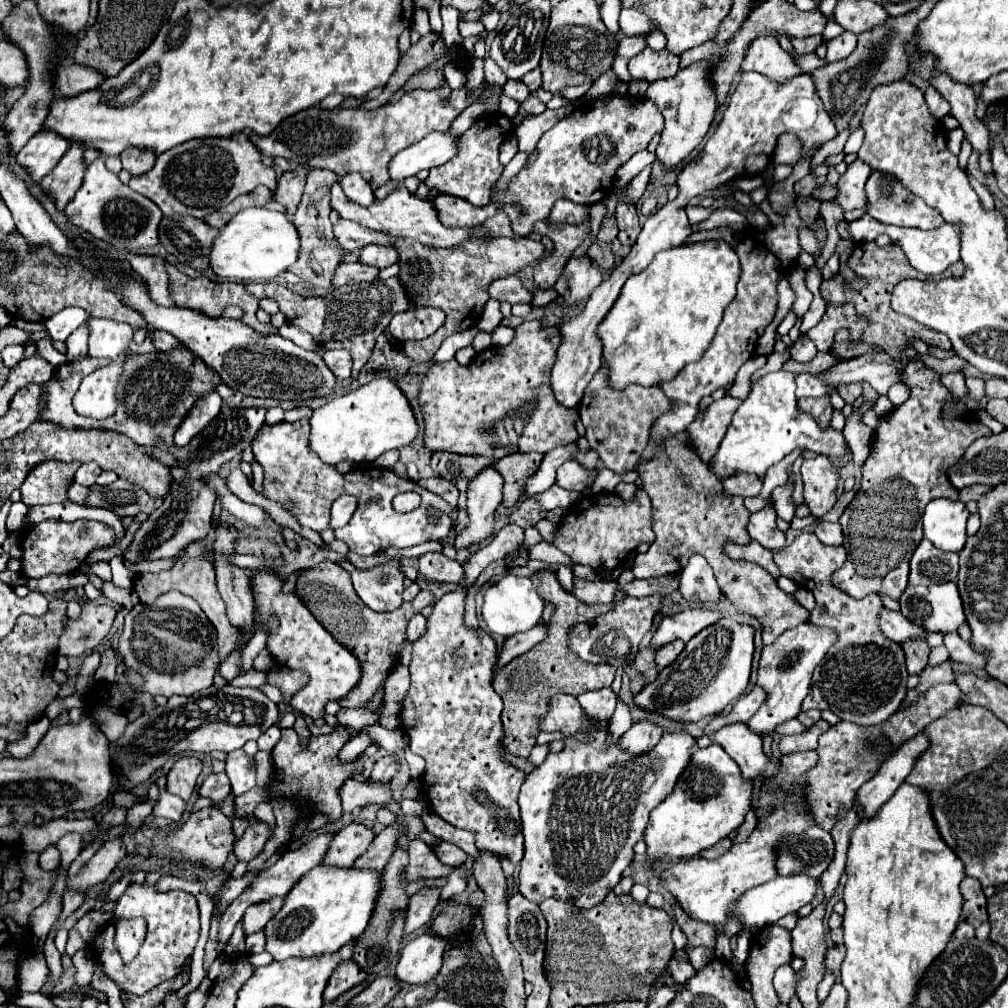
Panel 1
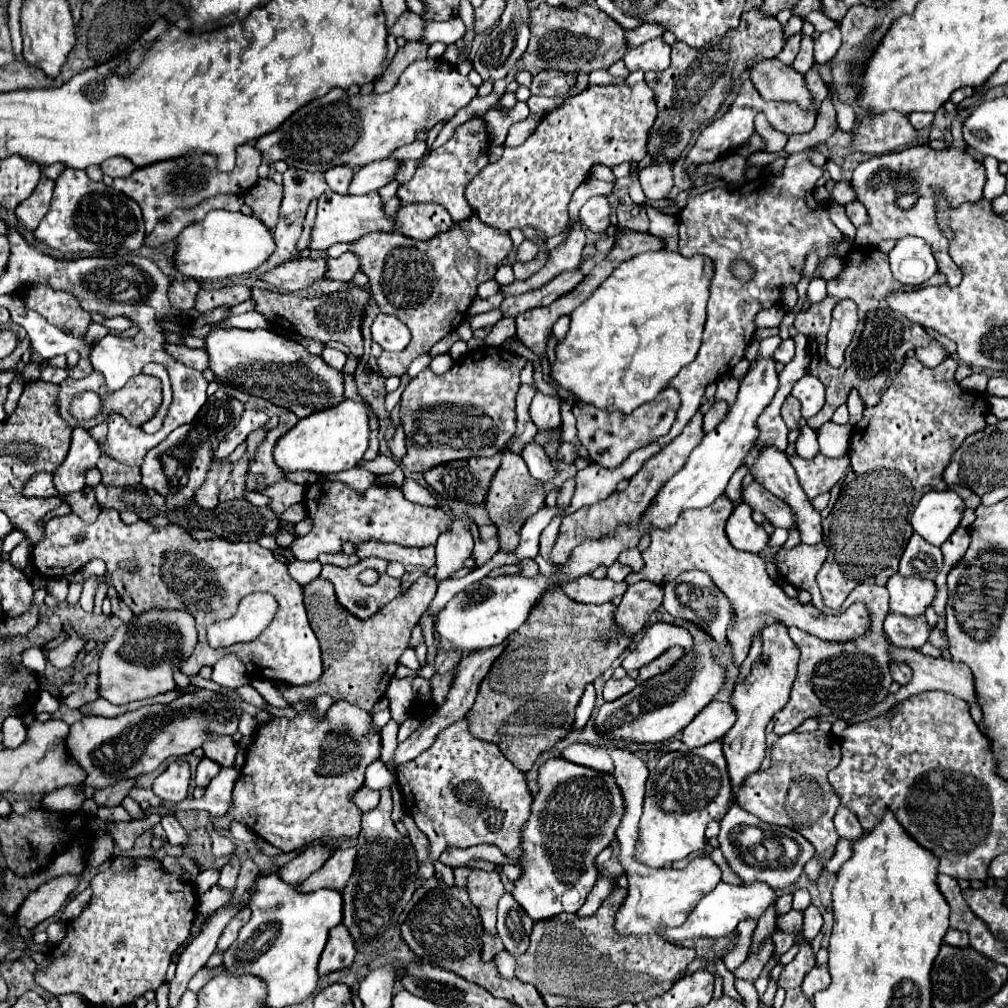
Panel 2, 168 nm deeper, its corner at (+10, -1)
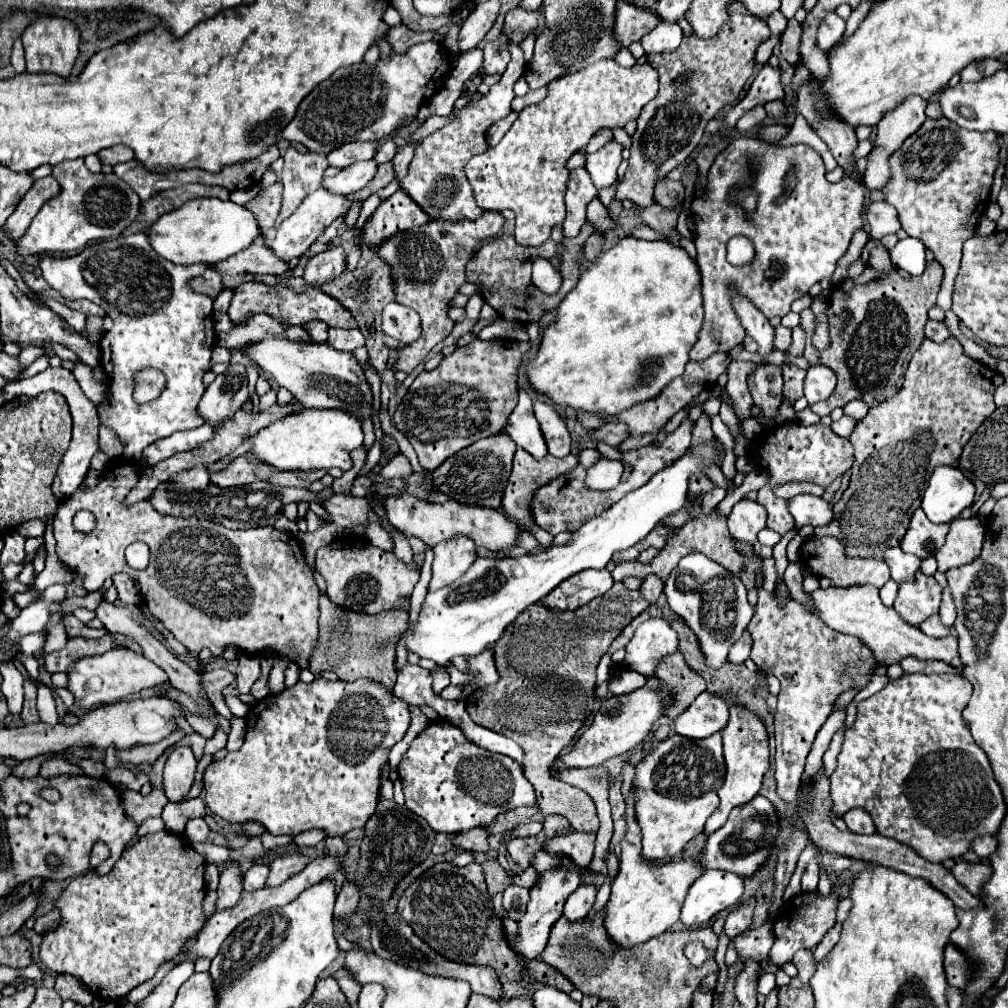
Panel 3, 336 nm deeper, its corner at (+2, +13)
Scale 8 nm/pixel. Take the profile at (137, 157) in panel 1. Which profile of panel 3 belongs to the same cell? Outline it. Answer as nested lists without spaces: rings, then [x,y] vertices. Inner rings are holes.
[[[115,145],[109,149],[103,149],[99,153],[99,159],[103,165],[117,165],[123,161],[131,161],[133,159],[133,151],[127,145]]]

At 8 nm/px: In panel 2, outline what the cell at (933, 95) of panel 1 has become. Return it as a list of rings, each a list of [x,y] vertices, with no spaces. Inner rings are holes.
[[[911,113],[909,121],[913,123],[915,129],[929,129],[933,125],[935,113]]]

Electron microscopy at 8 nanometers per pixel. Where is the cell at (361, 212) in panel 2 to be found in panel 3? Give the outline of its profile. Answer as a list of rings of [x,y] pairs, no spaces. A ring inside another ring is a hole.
[[[317,189],[315,193],[311,193],[309,197],[305,197],[305,201],[301,201],[301,205],[297,207],[297,211],[287,217],[273,239],[265,239],[265,247],[269,247],[277,259],[289,263],[291,259],[295,257],[301,257],[309,245],[341,215],[345,215],[349,211],[349,207],[353,205],[355,201],[349,201],[345,195],[333,195],[333,193],[327,193],[325,189]]]

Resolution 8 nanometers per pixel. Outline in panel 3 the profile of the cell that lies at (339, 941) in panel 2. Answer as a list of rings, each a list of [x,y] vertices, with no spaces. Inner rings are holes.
[[[345,881],[335,901],[335,915],[345,917],[353,913],[357,909],[357,903],[359,903],[359,887],[353,881]]]

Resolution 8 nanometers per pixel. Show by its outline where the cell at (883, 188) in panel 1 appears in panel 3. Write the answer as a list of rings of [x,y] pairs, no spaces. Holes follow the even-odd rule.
[[[947,117],[927,119],[921,129],[891,155],[889,165],[893,177],[883,189],[885,199],[899,211],[907,235],[921,239],[943,265],[945,277],[937,295],[937,305],[947,311],[951,307],[953,281],[961,265],[963,243],[975,235],[999,165],[997,135],[965,131]]]

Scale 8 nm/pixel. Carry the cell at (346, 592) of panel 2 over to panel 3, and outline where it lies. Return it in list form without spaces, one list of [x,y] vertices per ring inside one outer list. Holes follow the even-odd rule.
[[[351,535],[351,537],[339,537],[333,543],[321,547],[317,551],[317,571],[325,577],[327,581],[327,597],[329,601],[333,601],[335,605],[341,605],[349,611],[357,611],[357,613],[367,613],[367,615],[375,615],[381,611],[389,611],[389,609],[403,609],[409,611],[409,601],[403,601],[407,597],[411,597],[411,591],[415,587],[415,583],[419,581],[419,571],[407,567],[401,559],[397,559],[391,551],[383,551],[379,547],[373,545],[365,545],[363,537]]]

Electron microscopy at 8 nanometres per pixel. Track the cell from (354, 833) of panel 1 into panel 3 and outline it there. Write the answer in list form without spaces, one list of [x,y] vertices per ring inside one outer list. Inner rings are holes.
[[[291,853],[291,855],[283,855],[283,857],[277,857],[275,861],[269,863],[269,877],[267,877],[267,887],[279,887],[281,883],[285,883],[289,877],[297,875],[307,863],[309,859],[305,855],[299,855],[299,853]]]

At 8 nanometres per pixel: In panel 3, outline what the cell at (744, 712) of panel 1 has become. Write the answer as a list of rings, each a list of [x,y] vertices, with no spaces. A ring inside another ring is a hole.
[[[701,693],[693,705],[675,719],[675,731],[683,737],[705,739],[721,731],[729,721],[729,707],[713,693]]]

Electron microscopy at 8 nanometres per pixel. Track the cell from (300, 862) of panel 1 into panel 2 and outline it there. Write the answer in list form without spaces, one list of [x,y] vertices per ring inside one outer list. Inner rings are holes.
[[[269,867],[269,869],[261,871],[261,873],[255,877],[253,885],[243,893],[243,897],[241,897],[237,903],[233,903],[233,905],[223,905],[223,907],[219,907],[219,909],[209,917],[209,923],[203,925],[203,929],[199,931],[199,935],[187,945],[187,949],[185,949],[185,951],[181,953],[181,957],[179,957],[177,971],[175,971],[175,979],[171,981],[169,1007],[175,1007],[175,1005],[179,1003],[181,995],[187,991],[189,979],[207,965],[209,957],[215,953],[217,941],[219,941],[223,929],[227,927],[229,919],[233,919],[233,915],[237,915],[237,911],[241,911],[241,909],[247,907],[247,903],[249,903],[249,899],[251,899],[251,895],[253,895],[253,887],[257,885],[257,881],[259,881],[261,877],[265,877],[265,875],[277,873],[279,869],[281,869],[281,867]]]

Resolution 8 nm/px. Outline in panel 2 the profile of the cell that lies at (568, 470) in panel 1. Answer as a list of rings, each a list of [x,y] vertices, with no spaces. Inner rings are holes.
[[[529,443],[525,449],[523,449],[523,459],[529,467],[529,473],[539,479],[539,481],[551,481],[557,477],[557,467],[553,465],[553,461],[547,457],[547,453],[543,451],[543,447],[535,445],[535,443]]]

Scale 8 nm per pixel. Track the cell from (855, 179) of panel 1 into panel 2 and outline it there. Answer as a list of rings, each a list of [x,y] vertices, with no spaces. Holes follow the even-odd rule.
[[[851,201],[851,203],[847,203],[847,215],[849,215],[849,219],[851,219],[851,223],[853,223],[855,227],[863,225],[863,223],[869,219],[865,207],[863,207],[859,201]]]

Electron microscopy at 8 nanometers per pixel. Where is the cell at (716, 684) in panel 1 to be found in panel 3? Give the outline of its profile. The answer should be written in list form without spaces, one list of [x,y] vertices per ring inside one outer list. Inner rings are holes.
[[[649,685],[629,695],[603,699],[589,729],[583,731],[575,741],[575,745],[571,747],[571,751],[559,755],[555,763],[563,765],[565,769],[587,769],[587,767],[597,767],[615,755],[623,755],[625,751],[639,745],[647,735],[651,735],[653,723],[661,715],[665,715],[665,707],[667,707],[665,695],[659,689],[651,689]]]

